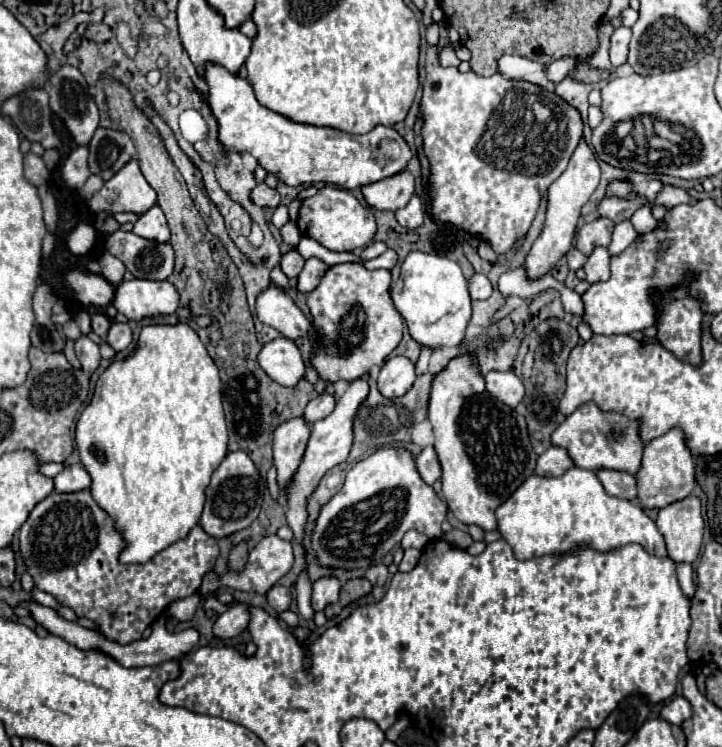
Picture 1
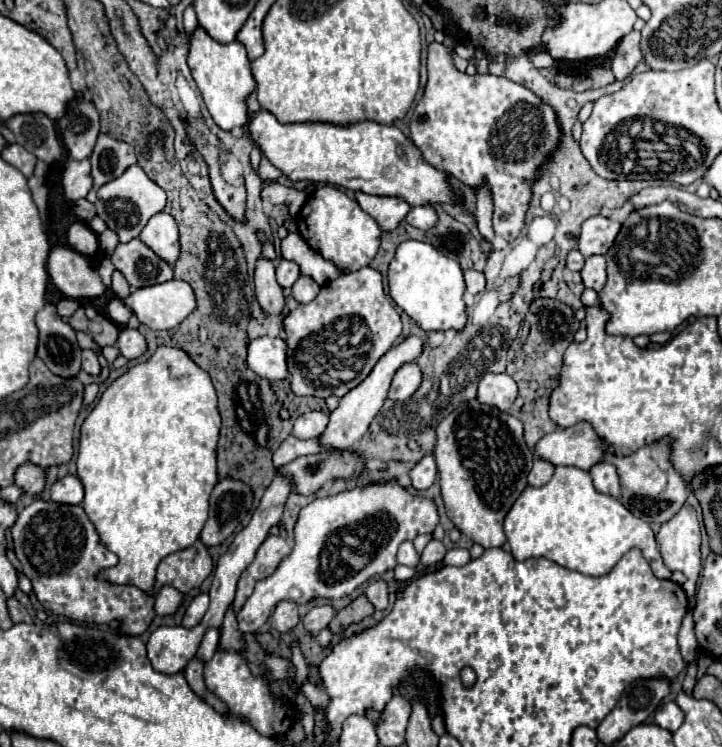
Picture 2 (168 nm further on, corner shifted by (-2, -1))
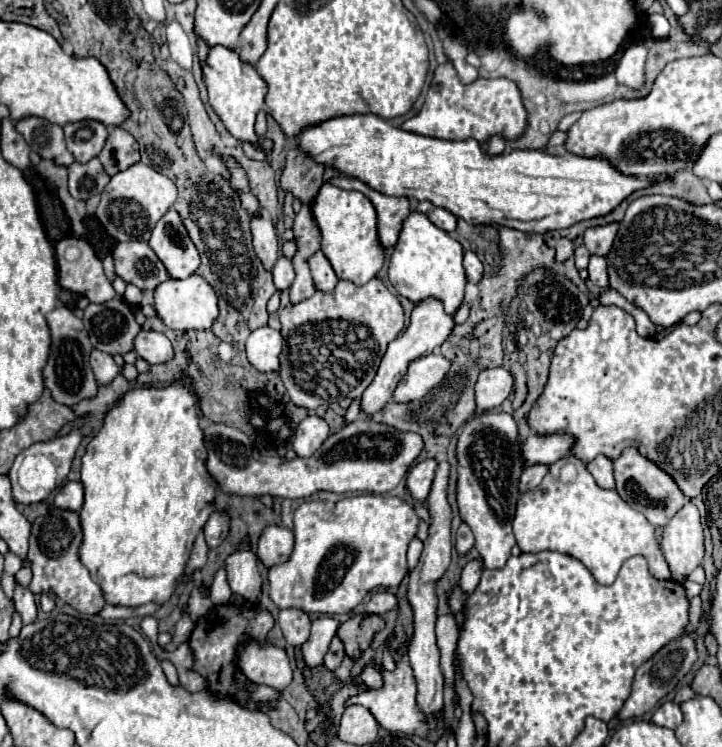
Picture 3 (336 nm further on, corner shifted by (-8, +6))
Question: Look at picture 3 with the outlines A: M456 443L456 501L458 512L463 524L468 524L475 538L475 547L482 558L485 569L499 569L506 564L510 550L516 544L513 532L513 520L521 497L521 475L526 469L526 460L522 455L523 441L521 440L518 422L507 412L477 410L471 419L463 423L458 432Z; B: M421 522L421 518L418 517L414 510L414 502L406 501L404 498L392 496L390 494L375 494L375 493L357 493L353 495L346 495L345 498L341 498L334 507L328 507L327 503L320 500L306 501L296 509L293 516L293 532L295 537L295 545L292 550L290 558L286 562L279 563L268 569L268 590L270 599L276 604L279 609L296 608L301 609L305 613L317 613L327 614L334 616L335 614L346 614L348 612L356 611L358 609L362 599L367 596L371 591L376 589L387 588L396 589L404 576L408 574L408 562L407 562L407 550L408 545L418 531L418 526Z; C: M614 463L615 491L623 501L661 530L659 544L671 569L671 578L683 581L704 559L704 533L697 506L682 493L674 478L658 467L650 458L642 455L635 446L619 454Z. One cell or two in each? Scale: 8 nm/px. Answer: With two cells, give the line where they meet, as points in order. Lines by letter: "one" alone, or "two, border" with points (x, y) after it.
A: one
B: one
C: two, border (689, 501), (674, 515), (661, 530)

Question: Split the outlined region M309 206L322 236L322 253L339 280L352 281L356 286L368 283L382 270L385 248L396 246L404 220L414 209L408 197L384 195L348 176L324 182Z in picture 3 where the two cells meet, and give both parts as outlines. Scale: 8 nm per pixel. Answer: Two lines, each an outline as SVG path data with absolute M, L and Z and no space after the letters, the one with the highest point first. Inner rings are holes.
M340 176L330 179L328 182L341 187L344 190L362 192L376 208L378 217L378 239L384 248L396 246L404 220L413 211L413 201L408 197L384 195L366 185L366 183L348 176Z
M324 182L309 206L322 236L322 253L332 264L339 280L362 286L376 277L385 264L385 248L378 239L378 217L370 199L360 191L344 190Z

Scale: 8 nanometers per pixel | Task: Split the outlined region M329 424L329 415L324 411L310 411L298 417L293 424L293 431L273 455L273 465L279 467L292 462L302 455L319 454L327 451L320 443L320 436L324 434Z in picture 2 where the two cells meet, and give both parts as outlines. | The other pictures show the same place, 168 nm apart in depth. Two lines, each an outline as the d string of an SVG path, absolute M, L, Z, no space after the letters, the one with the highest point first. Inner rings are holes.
M310 411L298 417L291 435L300 440L320 439L329 424L329 415L324 411Z
M290 435L274 452L273 465L279 467L279 465L292 462L292 460L302 455L319 454L327 451L327 449L320 443L319 439L300 440Z

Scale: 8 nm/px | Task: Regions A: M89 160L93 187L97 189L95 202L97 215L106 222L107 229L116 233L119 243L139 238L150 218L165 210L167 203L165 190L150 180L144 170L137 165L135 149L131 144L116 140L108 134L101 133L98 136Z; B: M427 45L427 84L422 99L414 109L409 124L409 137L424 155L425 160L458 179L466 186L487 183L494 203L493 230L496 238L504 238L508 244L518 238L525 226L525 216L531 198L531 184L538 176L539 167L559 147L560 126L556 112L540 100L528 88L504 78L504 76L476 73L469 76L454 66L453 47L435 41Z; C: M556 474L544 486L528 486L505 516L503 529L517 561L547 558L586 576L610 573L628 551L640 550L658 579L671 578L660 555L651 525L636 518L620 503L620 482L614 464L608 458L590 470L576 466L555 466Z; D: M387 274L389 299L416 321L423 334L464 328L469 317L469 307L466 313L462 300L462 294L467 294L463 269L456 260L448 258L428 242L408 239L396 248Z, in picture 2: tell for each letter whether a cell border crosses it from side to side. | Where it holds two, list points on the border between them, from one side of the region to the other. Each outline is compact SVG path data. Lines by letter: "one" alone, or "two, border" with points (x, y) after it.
A: two, border (136, 165), (130, 165), (120, 175), (110, 179), (97, 189)
B: one
C: two, border (588, 471), (591, 482), (598, 491), (618, 499)
D: one

